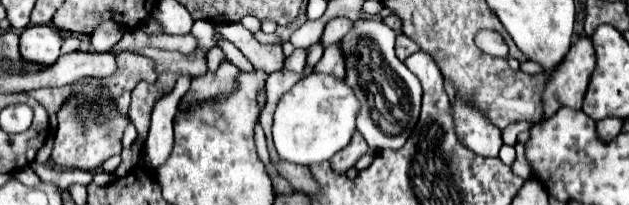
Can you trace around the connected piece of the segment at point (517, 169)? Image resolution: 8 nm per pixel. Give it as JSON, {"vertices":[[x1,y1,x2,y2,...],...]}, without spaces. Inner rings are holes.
{"vertices":[[516,144,514,148,516,148,516,160,512,162,512,166,510,166,510,168,514,170,514,174,516,174,516,176,520,176,520,178,528,180,528,178,530,178,530,166,526,166,524,146,522,146,522,144]]}

